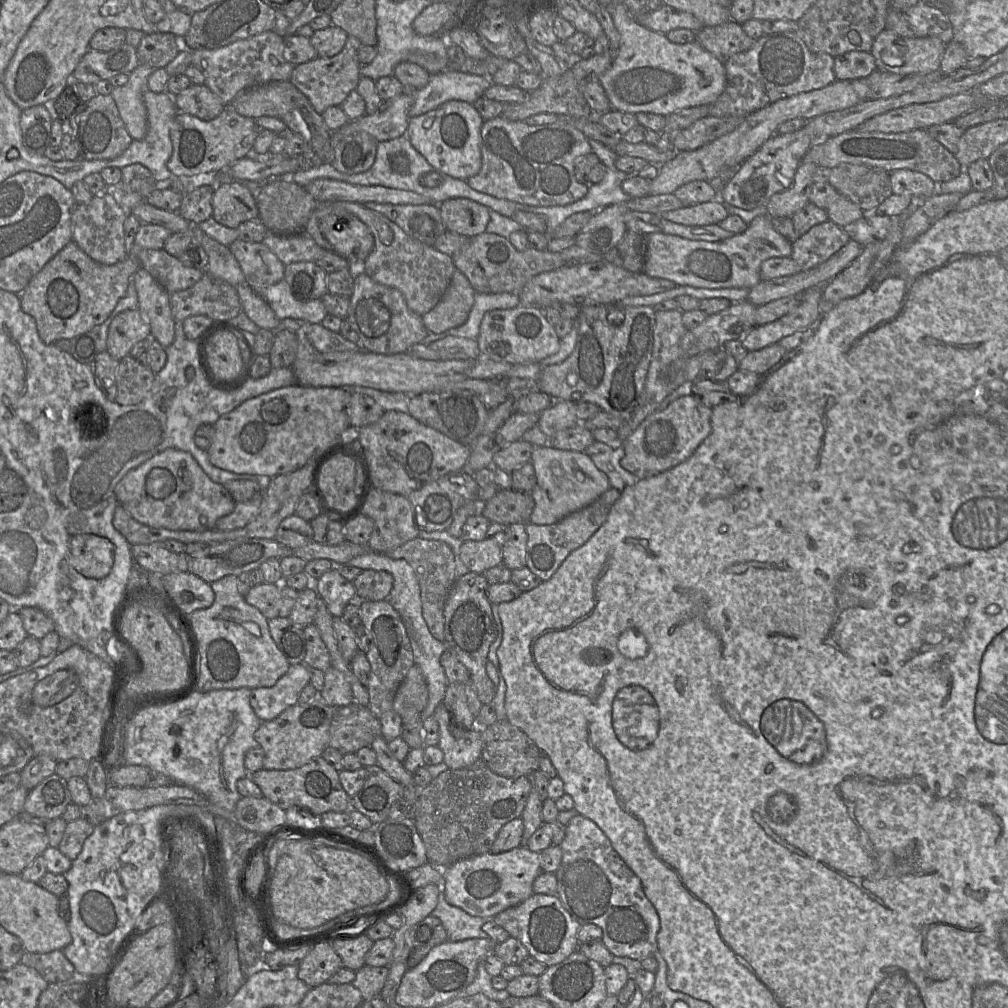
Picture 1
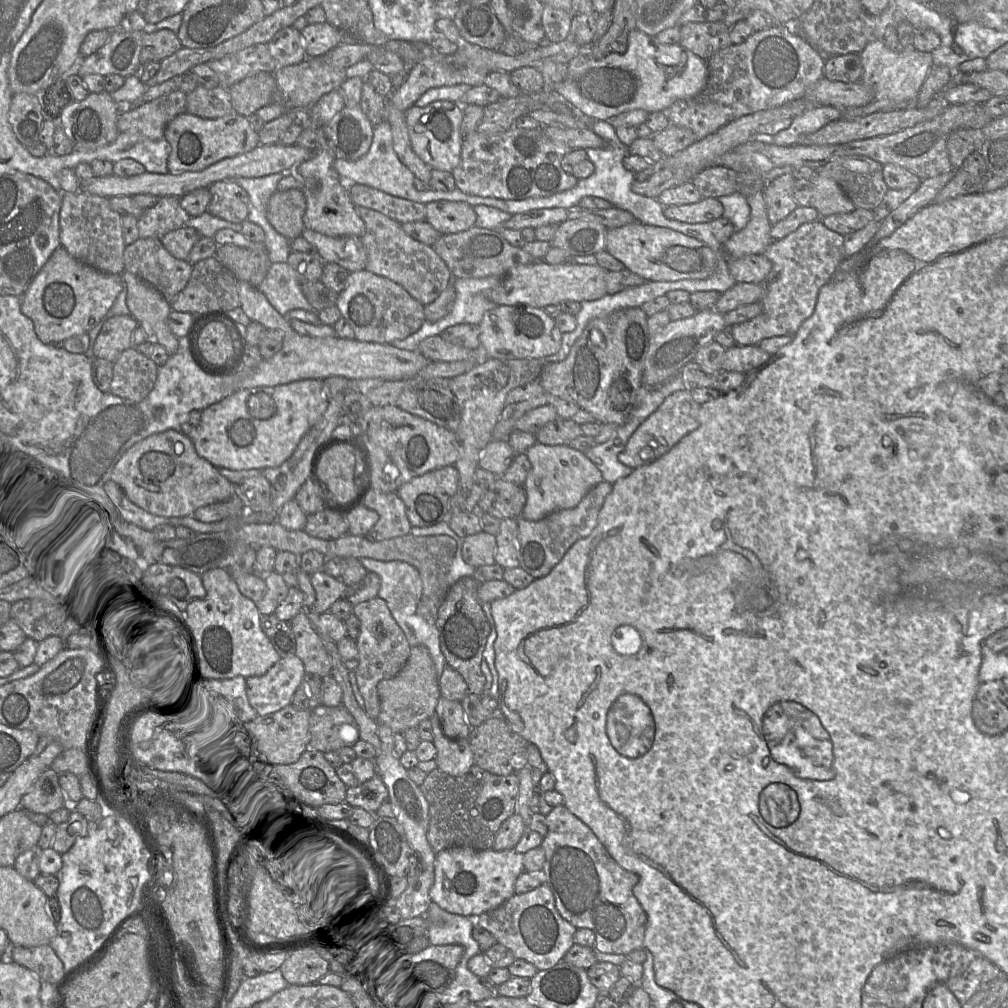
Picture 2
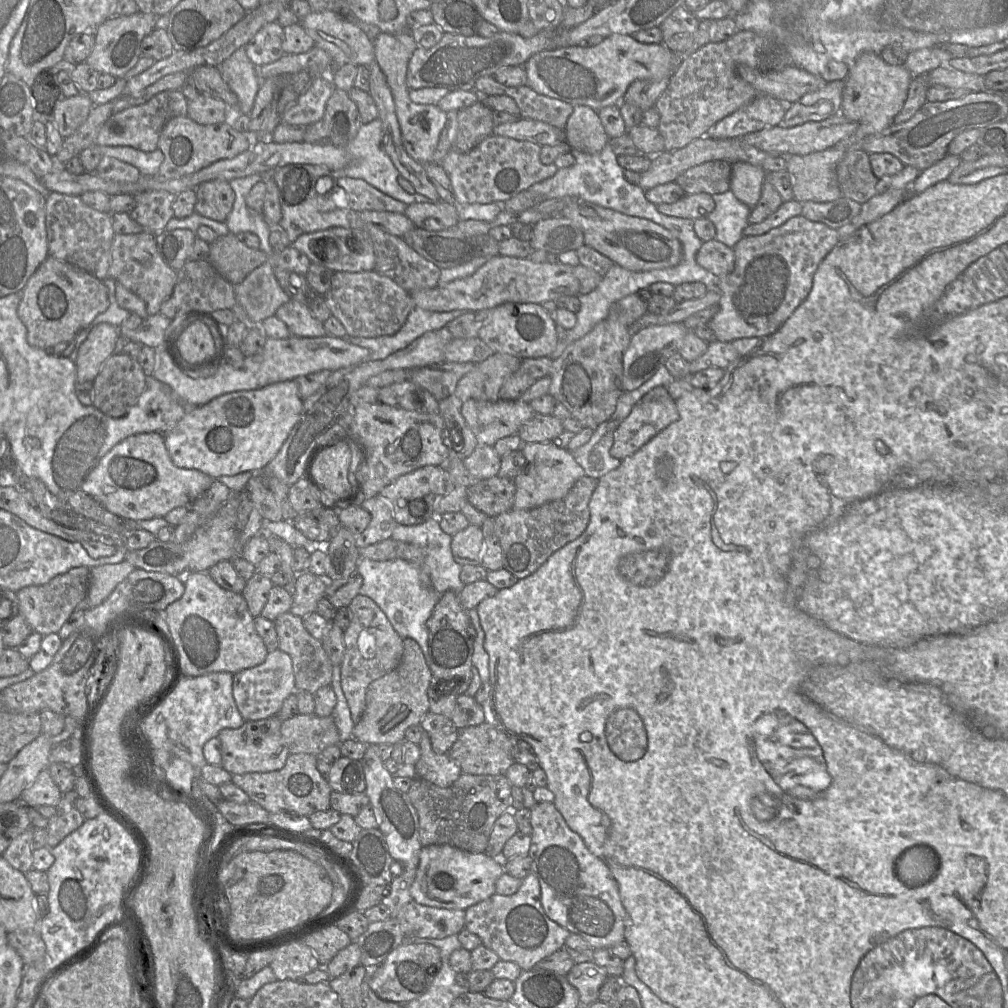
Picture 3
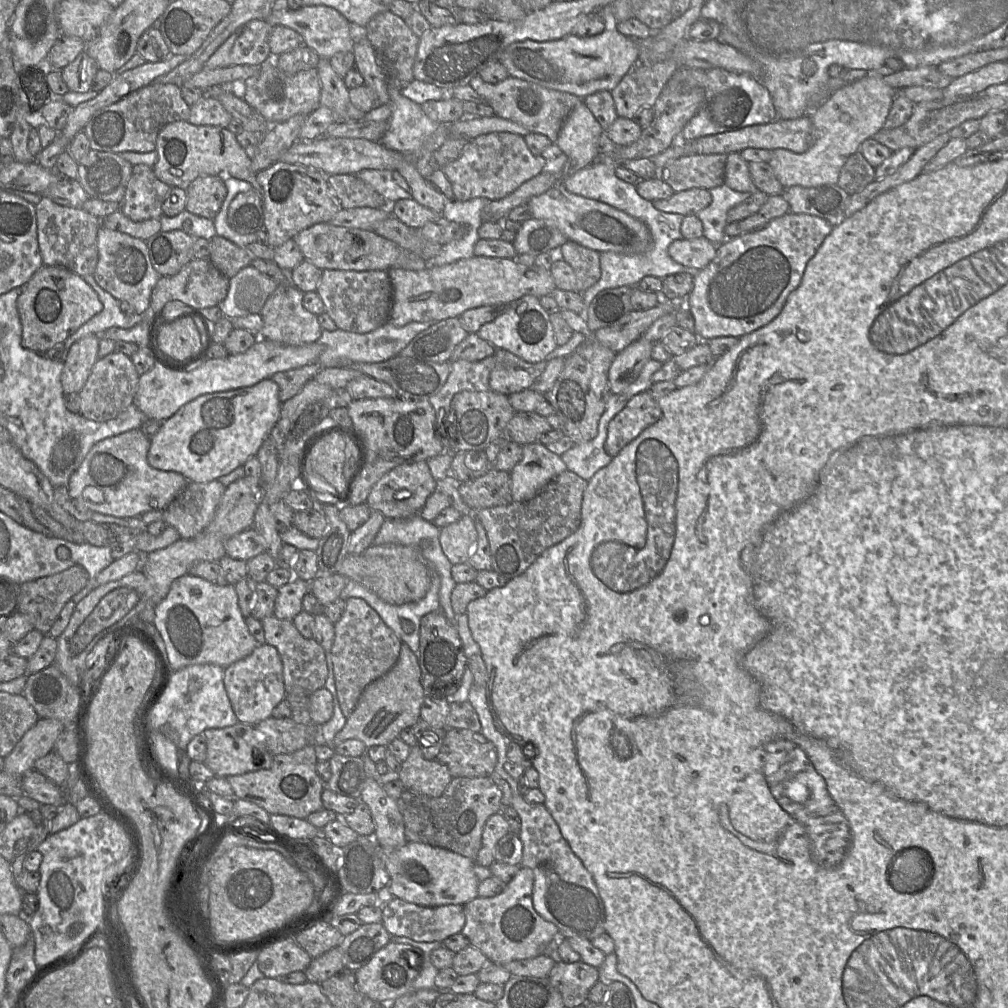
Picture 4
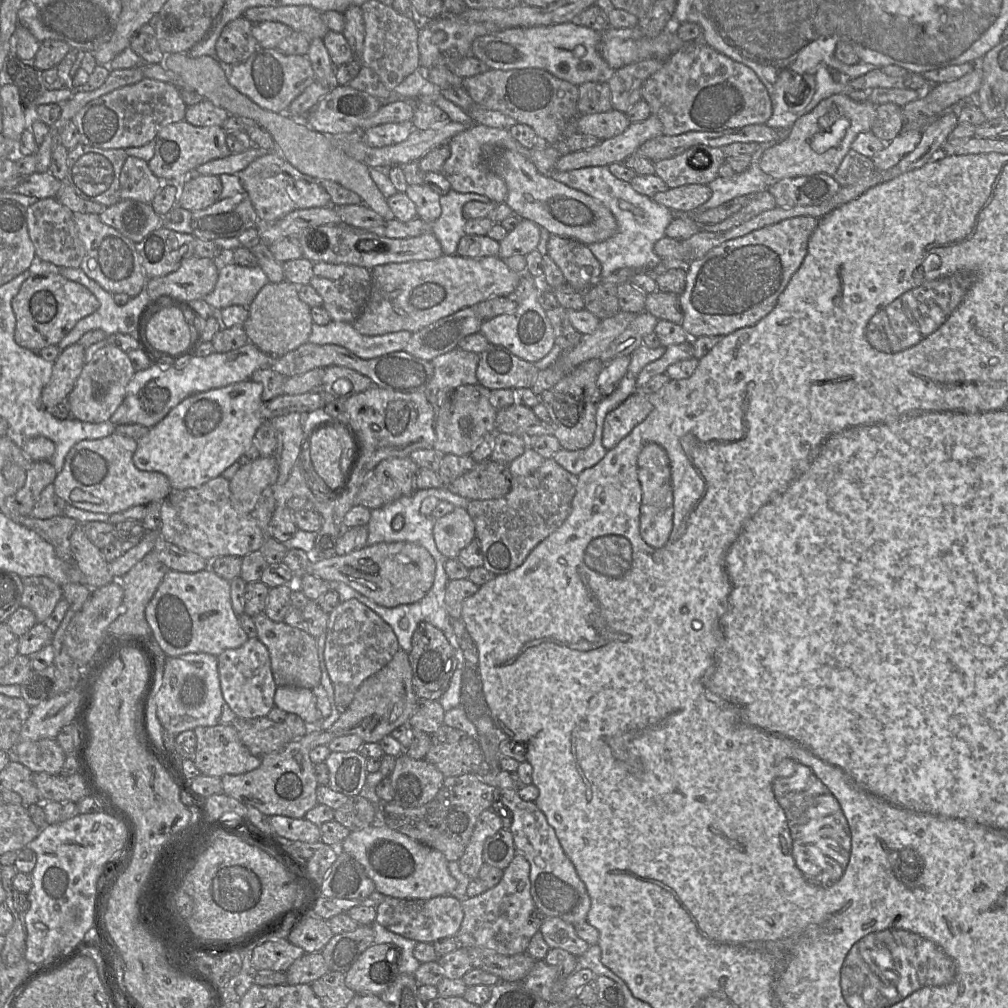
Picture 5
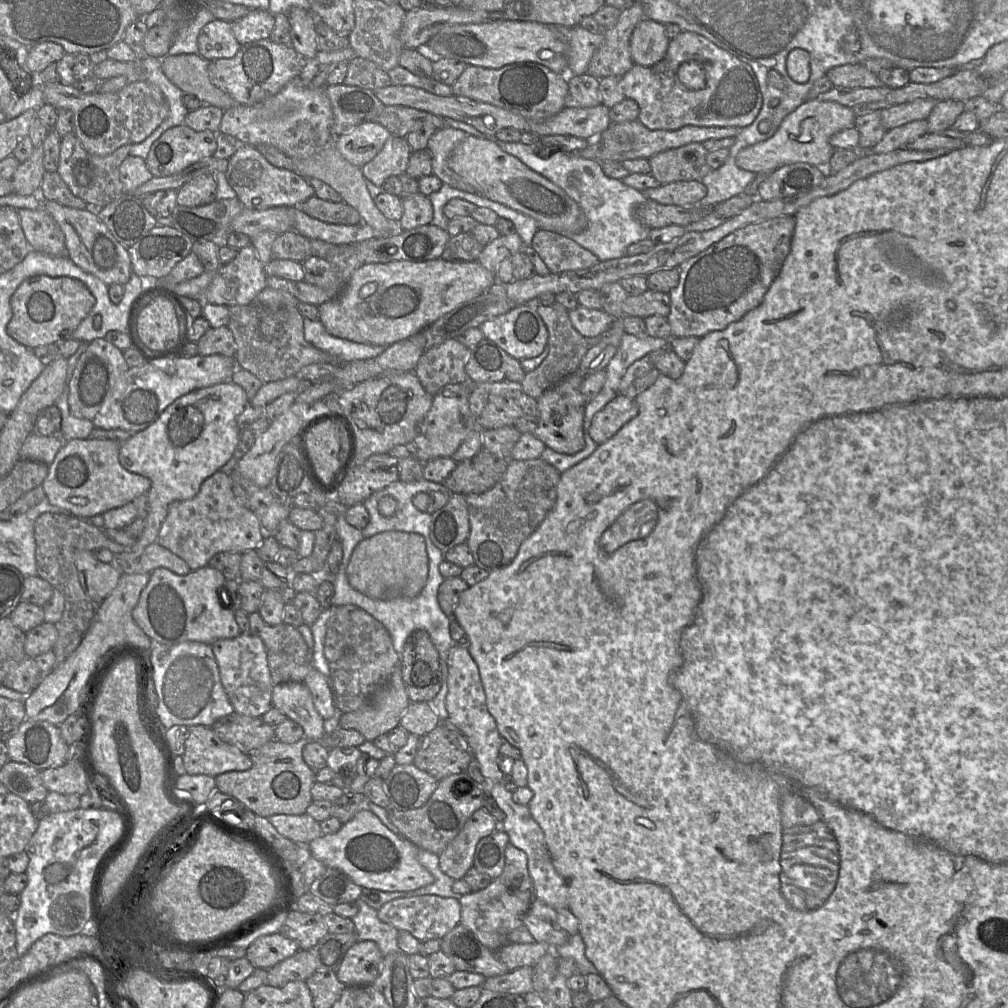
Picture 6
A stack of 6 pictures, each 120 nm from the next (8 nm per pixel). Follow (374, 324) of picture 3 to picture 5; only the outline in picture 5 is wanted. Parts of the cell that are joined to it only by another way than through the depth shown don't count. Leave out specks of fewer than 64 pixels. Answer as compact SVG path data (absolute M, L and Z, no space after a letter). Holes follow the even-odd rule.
M313 264L313 276L309 283L323 299L322 307L331 320L353 323L363 311L371 292L372 276L369 269L350 264Z

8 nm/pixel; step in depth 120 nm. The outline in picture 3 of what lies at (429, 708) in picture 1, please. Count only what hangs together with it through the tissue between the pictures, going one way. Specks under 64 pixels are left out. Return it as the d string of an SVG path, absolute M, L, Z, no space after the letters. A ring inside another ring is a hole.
M360 557L356 573L363 580L359 594L371 598L380 607L402 639L414 639L426 658L428 652L426 622L441 595L431 585L429 575L411 562L403 559L376 561Z

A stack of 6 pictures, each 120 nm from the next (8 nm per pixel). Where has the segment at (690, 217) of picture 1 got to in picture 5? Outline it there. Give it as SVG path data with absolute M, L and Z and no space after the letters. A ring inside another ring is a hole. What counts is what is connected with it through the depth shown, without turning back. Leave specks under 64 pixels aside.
M688 184L670 188L665 192L655 194L655 203L665 206L675 214L691 215L712 196L712 190L706 184Z

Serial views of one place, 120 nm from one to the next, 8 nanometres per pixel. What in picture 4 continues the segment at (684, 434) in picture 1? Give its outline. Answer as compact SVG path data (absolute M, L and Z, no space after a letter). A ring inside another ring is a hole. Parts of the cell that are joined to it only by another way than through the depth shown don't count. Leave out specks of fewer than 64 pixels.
M650 389L633 396L626 406L610 421L605 441L605 451L612 457L647 427L662 417L659 400Z

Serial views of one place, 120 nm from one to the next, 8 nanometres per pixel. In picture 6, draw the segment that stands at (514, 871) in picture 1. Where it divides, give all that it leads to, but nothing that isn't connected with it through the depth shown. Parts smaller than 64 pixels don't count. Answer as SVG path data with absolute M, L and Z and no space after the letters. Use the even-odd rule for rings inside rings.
M369 810L359 811L351 820L342 824L334 834L321 835L310 841L307 847L314 858L327 868L334 868L346 874L355 884L366 889L386 892L406 892L433 883L431 873L418 861L418 847L407 839L389 830Z

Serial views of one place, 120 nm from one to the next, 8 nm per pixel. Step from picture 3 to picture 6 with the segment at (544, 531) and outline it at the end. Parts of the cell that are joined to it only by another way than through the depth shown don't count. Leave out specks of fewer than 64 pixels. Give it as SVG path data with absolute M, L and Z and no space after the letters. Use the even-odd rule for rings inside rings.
M541 458L510 460L502 478L486 492L465 495L470 533L466 541L474 565L492 572L510 565L521 544L554 508L561 473Z

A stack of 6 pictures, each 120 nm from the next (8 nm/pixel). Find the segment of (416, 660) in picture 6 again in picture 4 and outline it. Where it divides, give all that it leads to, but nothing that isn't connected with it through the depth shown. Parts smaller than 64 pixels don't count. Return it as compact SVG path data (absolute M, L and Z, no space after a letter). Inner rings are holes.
M432 611L420 620L417 659L421 671L421 685L425 696L433 701L446 700L459 687L467 667L462 641L457 629L450 624L443 612Z

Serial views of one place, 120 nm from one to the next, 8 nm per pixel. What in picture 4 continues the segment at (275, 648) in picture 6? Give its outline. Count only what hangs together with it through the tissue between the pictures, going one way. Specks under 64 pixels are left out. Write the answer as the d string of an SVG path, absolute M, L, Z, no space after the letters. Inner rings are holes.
M271 615L262 619L261 623L266 644L275 647L281 658L286 694L309 697L314 691L323 688L328 675L323 648L313 638L303 637L292 620Z

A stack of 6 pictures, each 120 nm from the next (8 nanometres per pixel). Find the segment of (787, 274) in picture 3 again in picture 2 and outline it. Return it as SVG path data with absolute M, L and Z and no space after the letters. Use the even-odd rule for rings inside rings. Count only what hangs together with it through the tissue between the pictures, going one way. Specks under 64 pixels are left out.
M821 220L802 224L786 237L774 240L763 253L771 261L772 269L762 283L764 295L759 302L762 312L749 321L728 328L736 345L758 345L763 339L777 336L794 337L804 321L813 314L820 288L832 279L838 265L843 260L843 242L844 236L827 228Z

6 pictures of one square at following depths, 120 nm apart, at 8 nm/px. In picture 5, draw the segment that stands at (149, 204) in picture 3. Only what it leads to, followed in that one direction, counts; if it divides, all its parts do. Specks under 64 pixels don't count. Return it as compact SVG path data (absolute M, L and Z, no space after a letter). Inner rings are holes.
M128 156L120 173L120 198L151 204L163 184L146 161Z

